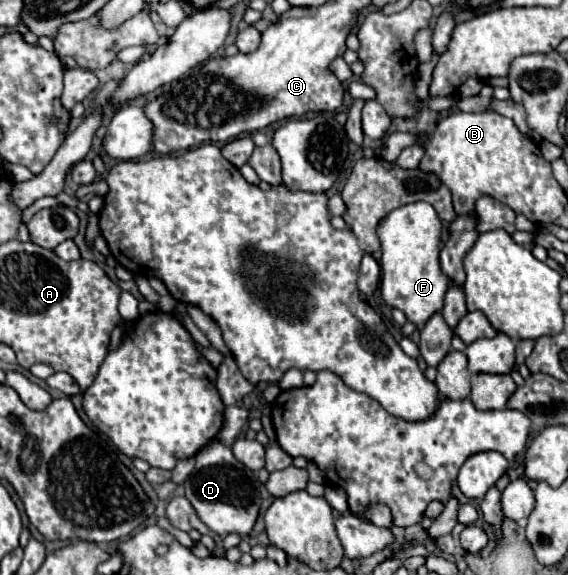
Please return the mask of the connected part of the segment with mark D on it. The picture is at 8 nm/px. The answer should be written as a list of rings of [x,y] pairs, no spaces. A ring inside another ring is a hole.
[[[212,441],[196,455],[196,465],[190,477],[184,481],[186,499],[196,509],[200,521],[218,533],[220,537],[226,537],[228,533],[238,533],[240,537],[248,537],[248,533],[254,527],[254,521],[260,511],[260,481],[256,479],[256,473],[250,471],[244,463],[236,461],[232,449],[224,445],[222,441]]]

